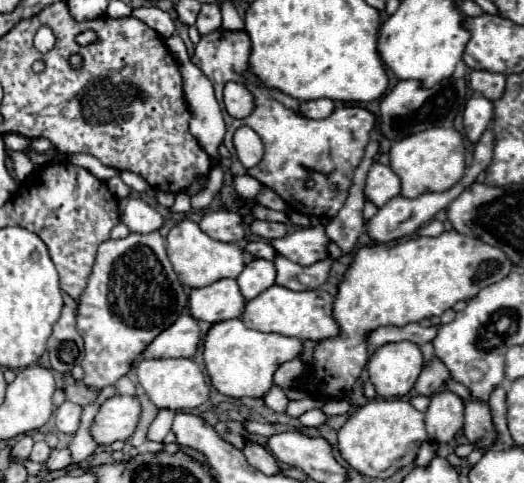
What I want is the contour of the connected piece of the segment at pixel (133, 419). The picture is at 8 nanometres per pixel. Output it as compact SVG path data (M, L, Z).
M113 396L113 398L105 400L99 406L99 412L97 412L97 416L93 420L93 426L91 426L93 440L97 444L113 444L115 440L131 438L137 422L139 422L139 414L141 414L141 406L139 406L139 400L135 396Z

